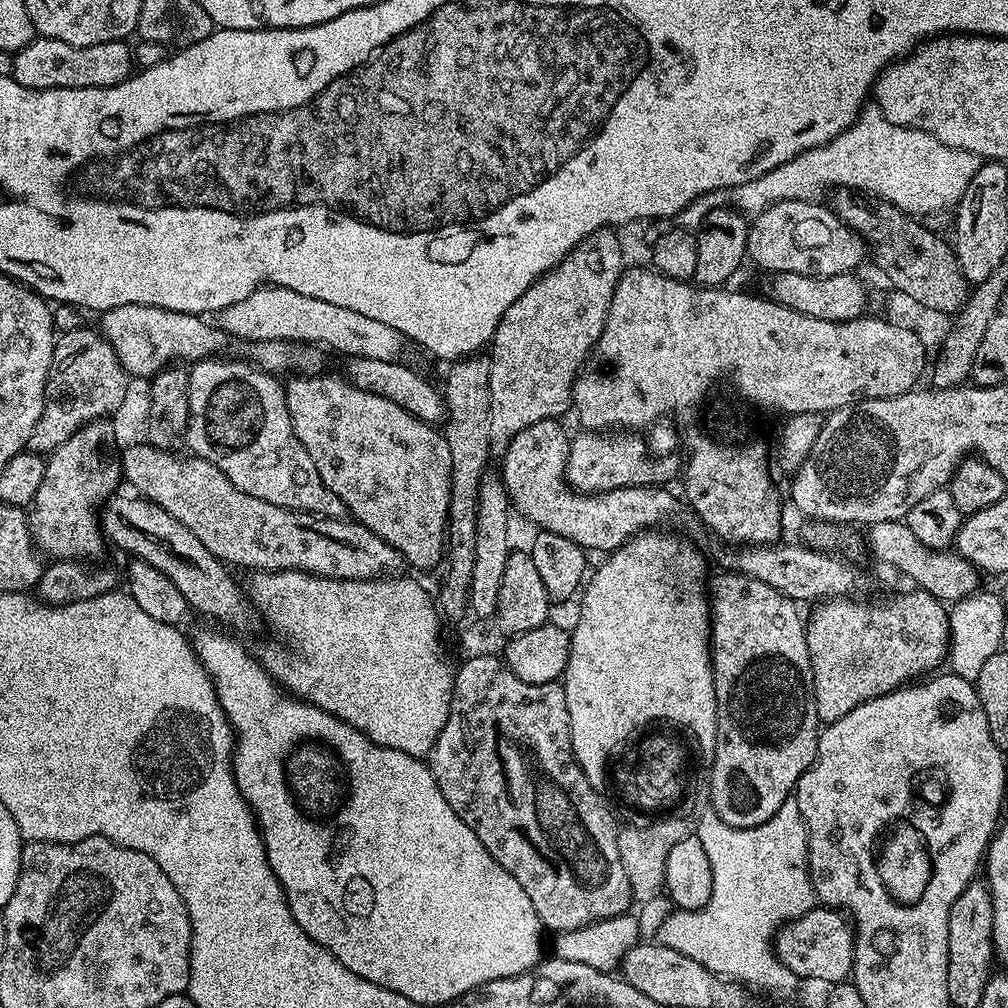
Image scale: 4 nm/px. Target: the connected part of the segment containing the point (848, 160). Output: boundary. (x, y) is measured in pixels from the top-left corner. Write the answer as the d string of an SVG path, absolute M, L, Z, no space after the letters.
M868 106L861 111L860 119L854 121L842 134L835 136L830 143L818 146L814 150L806 150L801 156L795 156L790 162L762 174L762 178L754 178L737 188L702 194L693 204L688 205L686 212L687 215L696 216L697 221L702 221L706 218L706 214L710 214L715 208L728 205L735 206L744 213L745 217L755 218L770 205L783 200L819 201L824 188L832 188L831 190L851 190L857 194L867 194L869 197L890 202L910 216L928 218L924 216L930 215L931 212L940 212L943 208L951 209L960 203L966 186L970 186L970 178L978 174L981 163L982 158L978 154L970 150L958 150L954 146L946 146L938 142L938 138L922 130L894 126L894 122L886 119L879 108Z

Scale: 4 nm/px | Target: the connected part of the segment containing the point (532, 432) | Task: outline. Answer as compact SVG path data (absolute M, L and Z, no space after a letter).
M559 419L534 422L534 426L526 426L510 442L510 446L502 457L504 463L504 477L502 483L508 494L511 507L520 516L525 516L537 529L554 534L562 534L562 538L570 538L579 548L607 554L614 552L623 544L627 544L634 536L645 530L655 529L663 520L668 520L676 512L676 500L667 492L664 486L633 486L619 488L609 492L578 492L569 488L564 478L564 471L568 465L569 433L564 433Z

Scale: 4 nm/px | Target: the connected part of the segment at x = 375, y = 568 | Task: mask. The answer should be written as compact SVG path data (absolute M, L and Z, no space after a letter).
M143 442L125 447L122 452L122 476L133 484L135 491L145 500L152 500L166 514L174 514L210 554L214 554L225 564L236 568L252 568L256 572L313 572L315 576L325 576L335 580L379 580L401 571L402 557L390 542L378 538L366 526L351 519L331 520L325 516L315 516L309 512L286 510L282 506L274 506L274 502L262 502L262 498L254 498L242 490L238 490L210 462L201 456L191 454L176 456L175 451L161 450L153 444Z

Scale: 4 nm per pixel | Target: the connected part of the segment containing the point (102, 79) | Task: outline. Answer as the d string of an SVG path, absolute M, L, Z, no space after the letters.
M37 38L12 56L12 79L34 90L51 88L109 88L118 86L134 72L134 52L122 40L102 42L98 46L66 46L47 38Z

